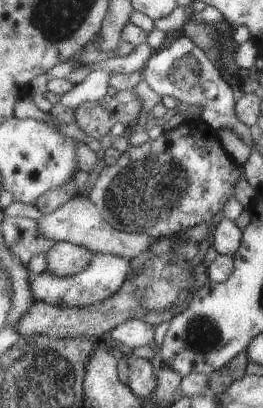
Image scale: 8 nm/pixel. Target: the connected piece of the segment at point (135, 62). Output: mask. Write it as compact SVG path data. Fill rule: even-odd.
M146 42L135 46L132 52L124 57L106 57L104 60L92 63L89 68L91 72L96 69L104 69L116 73L124 73L125 75L132 73L142 74L141 71L152 53L154 53L152 46Z

